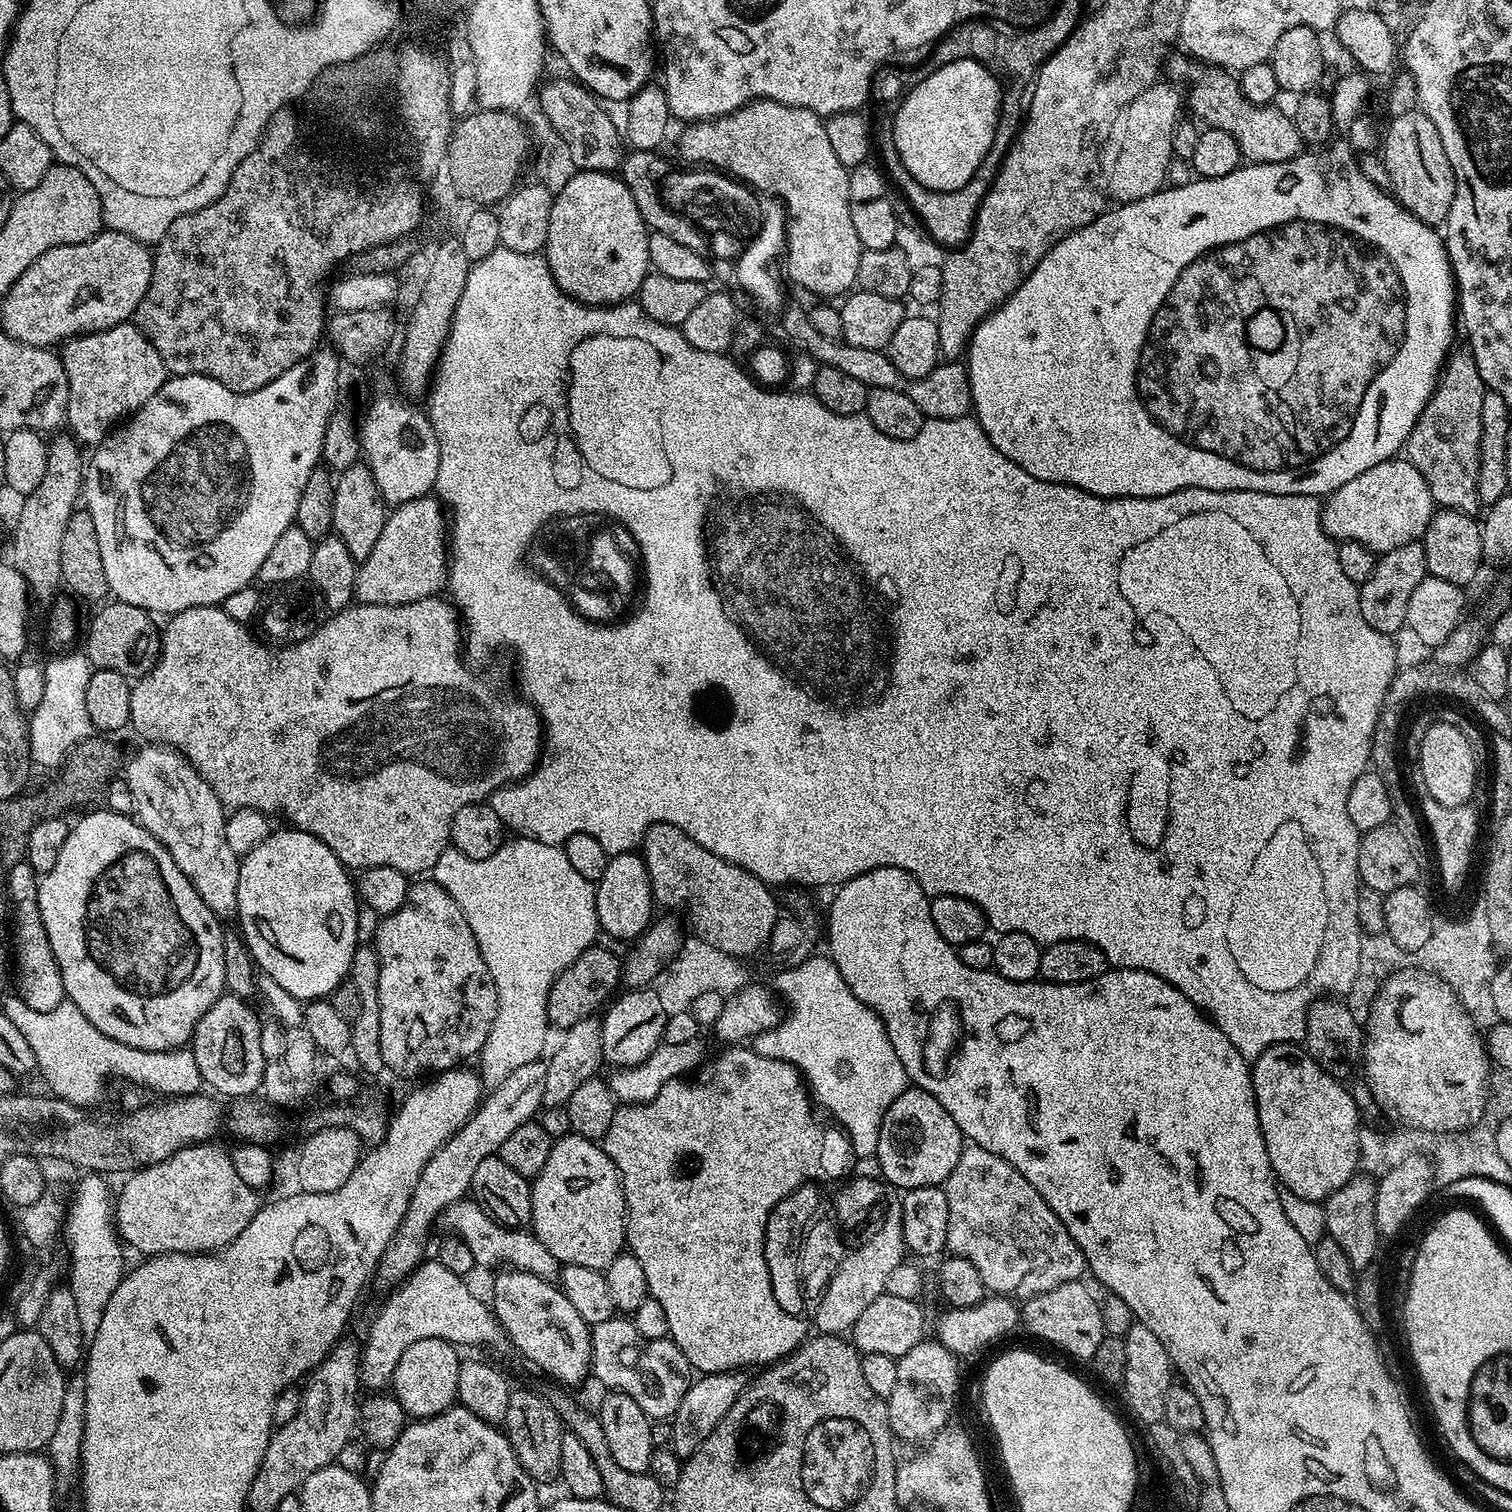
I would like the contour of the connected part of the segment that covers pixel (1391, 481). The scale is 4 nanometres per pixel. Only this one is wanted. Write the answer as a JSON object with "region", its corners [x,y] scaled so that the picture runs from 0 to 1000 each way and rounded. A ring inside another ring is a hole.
{"region":[[[921,303],[906,308],[903,313],[898,313],[890,321],[885,321],[875,331],[873,345],[876,353],[882,357],[898,358],[907,365],[915,366],[939,357],[946,348],[948,338],[948,331],[943,316],[938,313],[931,303]]]}

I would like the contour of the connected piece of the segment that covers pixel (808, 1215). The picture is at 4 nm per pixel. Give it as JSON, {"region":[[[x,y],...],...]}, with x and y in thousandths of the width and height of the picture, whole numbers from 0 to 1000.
{"region":[[[539,782],[531,783],[528,787],[525,787],[509,803],[507,808],[507,816],[505,817],[505,831],[507,832],[507,840],[509,840],[509,853],[512,853],[512,861],[520,866],[523,870],[530,870],[532,866],[533,858],[529,847],[529,837],[528,823],[532,815],[532,813],[538,809],[537,804],[542,796],[542,788]]]}

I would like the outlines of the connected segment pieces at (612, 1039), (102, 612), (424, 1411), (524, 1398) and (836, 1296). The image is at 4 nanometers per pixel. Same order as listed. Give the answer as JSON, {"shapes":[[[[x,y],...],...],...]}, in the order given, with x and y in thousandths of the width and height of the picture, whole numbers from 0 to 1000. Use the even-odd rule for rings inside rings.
{"shapes":[[[[431,652],[411,655],[399,667],[397,675],[398,697],[400,702],[403,704],[405,703],[405,707],[422,705],[422,702],[427,701],[433,694],[437,692],[442,673],[440,669],[438,668],[437,661]]],[[[79,398],[69,399],[58,413],[58,424],[55,431],[62,442],[75,443],[85,448],[92,448],[99,444],[106,434],[106,416],[103,415],[101,405],[91,401]]],[[[279,885],[279,888],[274,888],[274,890],[271,890],[271,893],[266,896],[266,898],[263,898],[258,921],[266,930],[268,937],[281,939],[292,935],[302,928],[302,917],[306,897],[302,894],[303,892],[300,887]]],[[[341,918],[337,922],[337,927],[335,930],[335,938],[332,940],[332,946],[336,950],[337,956],[345,967],[345,972],[354,979],[355,982],[360,983],[370,977],[372,970],[372,951],[374,946],[370,941],[370,936],[363,930],[362,925],[354,921],[349,921],[347,918]]],[[[593,790],[588,792],[588,799],[586,806],[583,808],[583,811],[574,820],[569,820],[565,823],[566,826],[562,827],[553,839],[553,841],[548,847],[547,854],[543,855],[542,859],[539,860],[540,864],[540,876],[538,873],[538,878],[540,882],[546,884],[555,884],[556,882],[563,882],[565,874],[567,874],[567,871],[570,869],[570,866],[573,866],[573,864],[575,864],[575,861],[578,861],[578,858],[585,856],[585,851],[588,843],[595,836],[599,835],[599,825],[597,819],[597,798],[596,792]]]]}

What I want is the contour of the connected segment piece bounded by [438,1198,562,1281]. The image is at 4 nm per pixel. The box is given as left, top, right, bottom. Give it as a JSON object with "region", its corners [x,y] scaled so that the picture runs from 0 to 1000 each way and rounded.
{"region":[[[312,792],[304,794],[302,796],[294,799],[290,810],[290,812],[297,812],[300,818],[311,824],[311,829],[313,829],[313,835],[318,839],[335,837],[342,841],[350,841],[359,847],[367,847],[370,845],[372,838],[370,834],[366,832],[366,829],[364,829],[364,827],[361,827],[361,824],[358,824],[354,816],[343,812],[334,812],[333,810],[328,809],[320,801],[319,798]]]}

